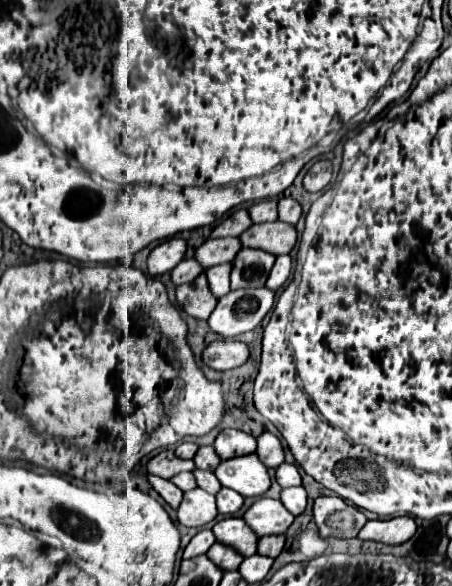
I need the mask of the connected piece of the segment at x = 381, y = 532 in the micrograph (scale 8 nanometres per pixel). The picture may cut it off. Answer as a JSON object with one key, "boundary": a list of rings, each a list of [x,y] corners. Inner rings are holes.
{"boundary":[[[397,516],[389,520],[367,520],[361,528],[361,540],[373,540],[383,544],[403,544],[415,534],[417,526],[411,516]]]}

